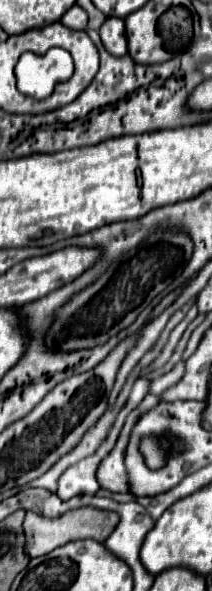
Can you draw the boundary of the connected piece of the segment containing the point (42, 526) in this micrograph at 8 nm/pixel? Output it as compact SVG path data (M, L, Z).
M77 508L77 510L69 510L65 516L57 516L53 520L45 518L45 516L37 516L35 512L27 512L25 522L23 522L23 530L27 536L27 552L29 556L43 556L49 554L53 548L59 548L71 540L85 540L85 538L93 538L97 542L105 542L109 538L109 534L113 532L113 528L117 528L115 524L119 524L119 518L115 516L115 512L107 512L107 510L97 510L97 508Z

